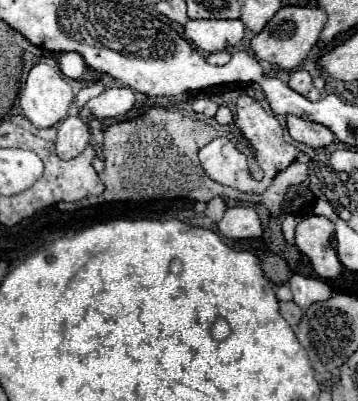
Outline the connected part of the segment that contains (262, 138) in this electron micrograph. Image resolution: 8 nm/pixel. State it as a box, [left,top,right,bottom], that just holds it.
[234,95,302,185]

